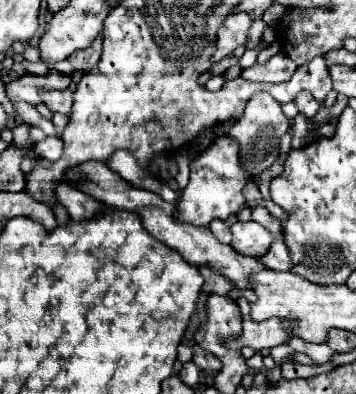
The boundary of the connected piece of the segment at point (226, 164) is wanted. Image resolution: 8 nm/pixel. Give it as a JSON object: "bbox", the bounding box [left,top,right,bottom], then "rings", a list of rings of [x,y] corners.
{"bbox":[176,139,248,227],"rings":[[[216,139],[202,155],[198,155],[190,163],[190,183],[182,191],[182,197],[176,205],[178,221],[190,223],[196,227],[208,227],[214,219],[226,219],[230,215],[236,215],[244,205],[244,185],[248,181],[248,175],[244,169],[240,169],[240,157],[238,157],[238,145],[228,139]]]}

